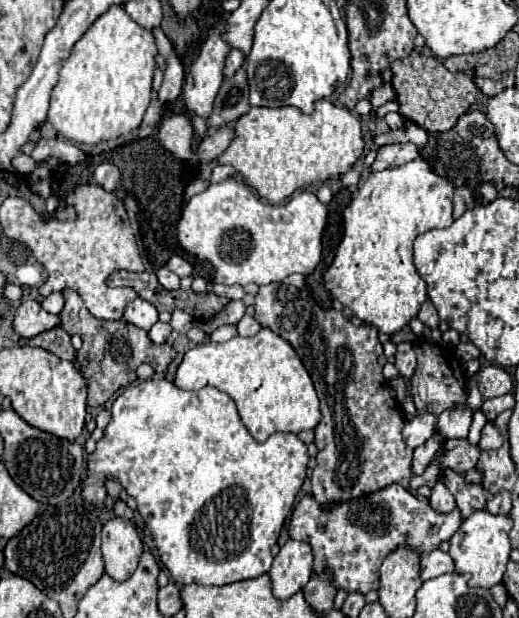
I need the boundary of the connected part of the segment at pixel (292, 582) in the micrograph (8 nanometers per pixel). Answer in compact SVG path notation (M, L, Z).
M287 540L279 554L273 558L269 578L273 584L273 596L287 600L309 582L313 570L313 552L307 542Z

